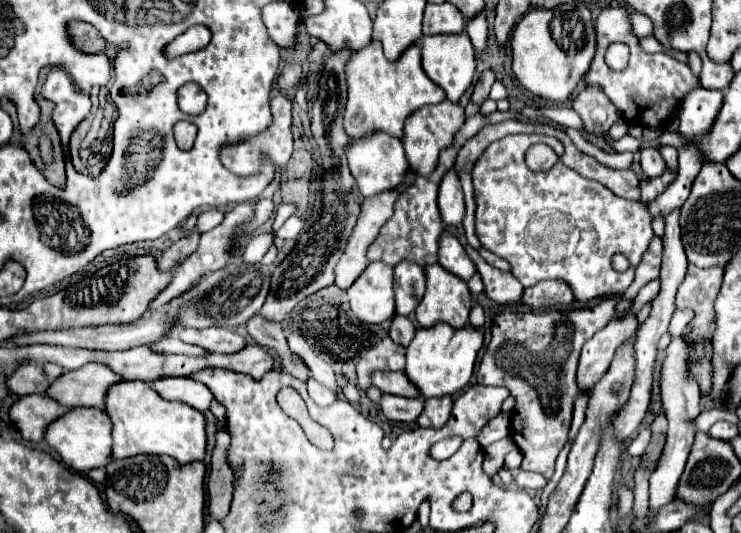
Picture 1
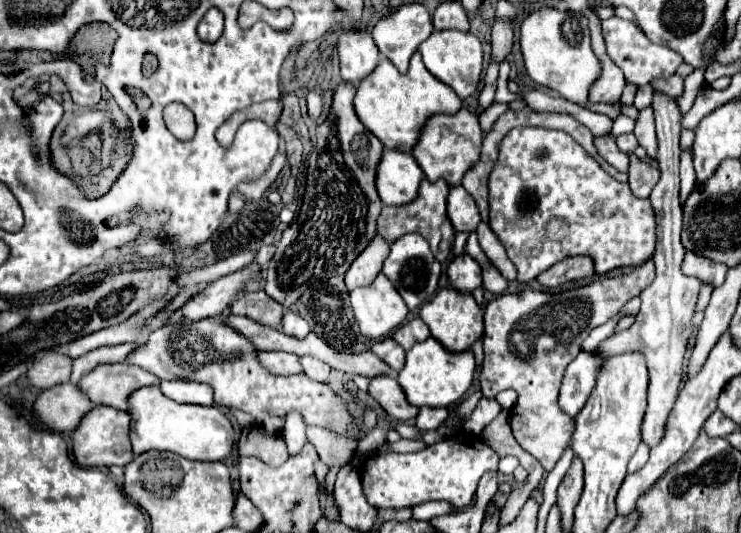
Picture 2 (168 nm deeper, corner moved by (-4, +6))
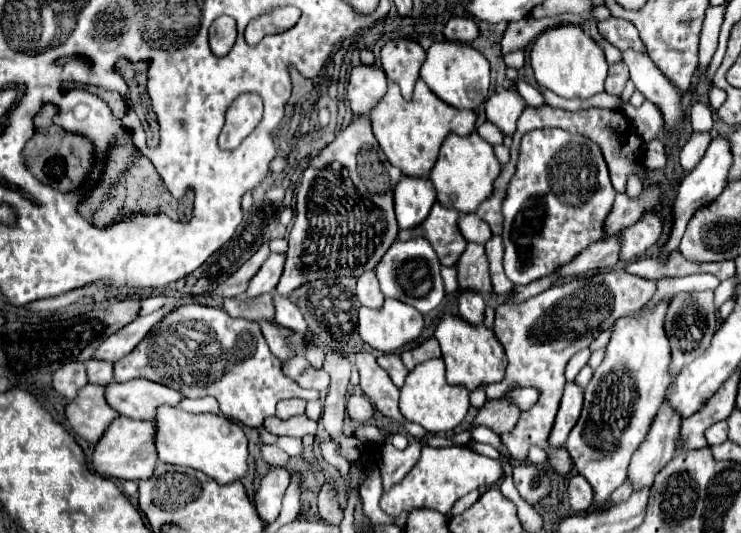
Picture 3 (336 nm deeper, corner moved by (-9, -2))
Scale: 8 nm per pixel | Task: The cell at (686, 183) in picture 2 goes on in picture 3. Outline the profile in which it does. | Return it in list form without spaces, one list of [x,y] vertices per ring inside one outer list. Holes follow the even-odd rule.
[[[692,134],[692,138],[684,144],[682,152],[680,152],[680,166],[684,170],[684,174],[688,174],[704,156],[706,148],[710,144],[710,134]]]

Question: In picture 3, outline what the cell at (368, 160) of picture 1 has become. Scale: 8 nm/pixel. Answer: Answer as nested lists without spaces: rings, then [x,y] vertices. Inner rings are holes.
[[[402,176],[394,188],[394,208],[400,228],[418,226],[436,202],[434,184],[426,176]]]

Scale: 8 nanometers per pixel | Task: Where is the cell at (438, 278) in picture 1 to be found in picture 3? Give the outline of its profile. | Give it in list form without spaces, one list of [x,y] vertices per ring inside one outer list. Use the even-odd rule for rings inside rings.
[[[444,314],[436,324],[434,338],[440,342],[442,348],[448,382],[460,384],[472,392],[478,386],[488,386],[490,382],[500,382],[500,378],[504,378],[504,366],[506,366],[504,350],[494,332],[488,330],[484,324],[474,326],[466,322],[462,316]]]

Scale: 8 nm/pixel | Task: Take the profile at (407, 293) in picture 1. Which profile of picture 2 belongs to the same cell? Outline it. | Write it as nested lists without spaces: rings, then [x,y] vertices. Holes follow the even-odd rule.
[[[403,234],[391,244],[391,252],[383,262],[381,272],[391,280],[391,284],[401,294],[405,304],[425,304],[427,300],[433,298],[433,294],[439,288],[441,264],[435,260],[427,246],[427,240],[421,234]]]

